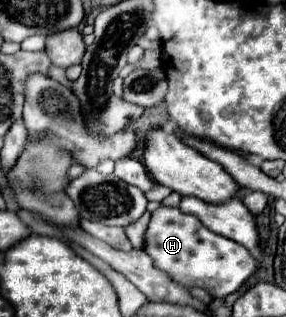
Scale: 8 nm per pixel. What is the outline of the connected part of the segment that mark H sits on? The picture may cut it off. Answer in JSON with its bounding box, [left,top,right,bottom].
[144,206,258,298]

